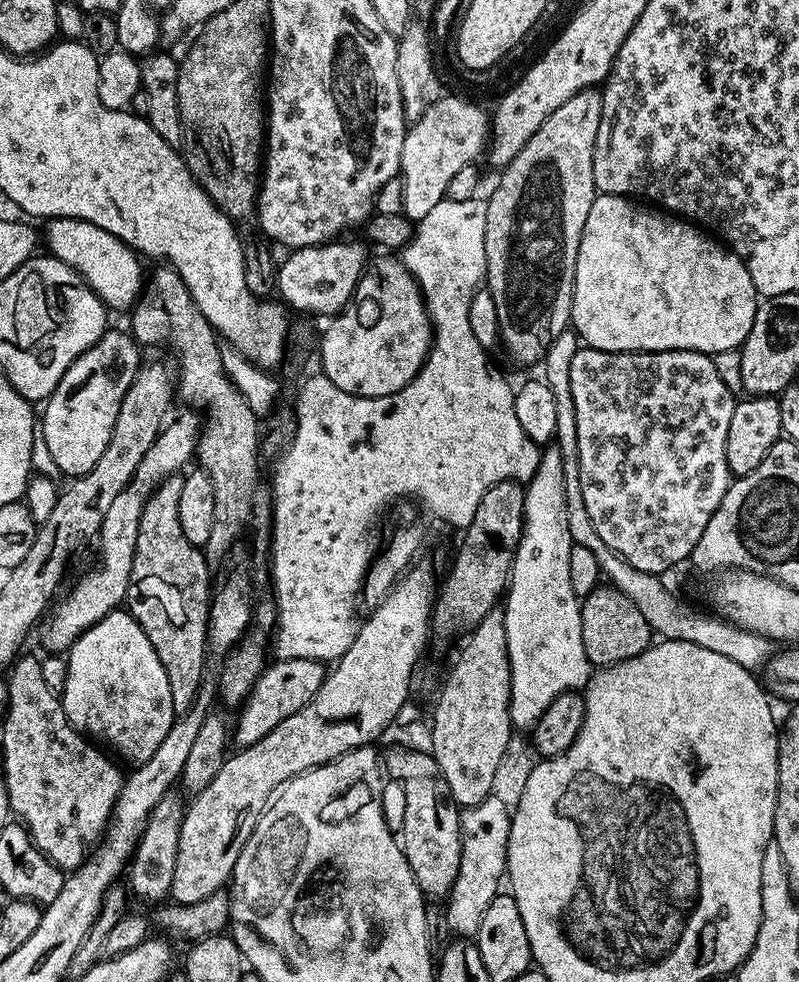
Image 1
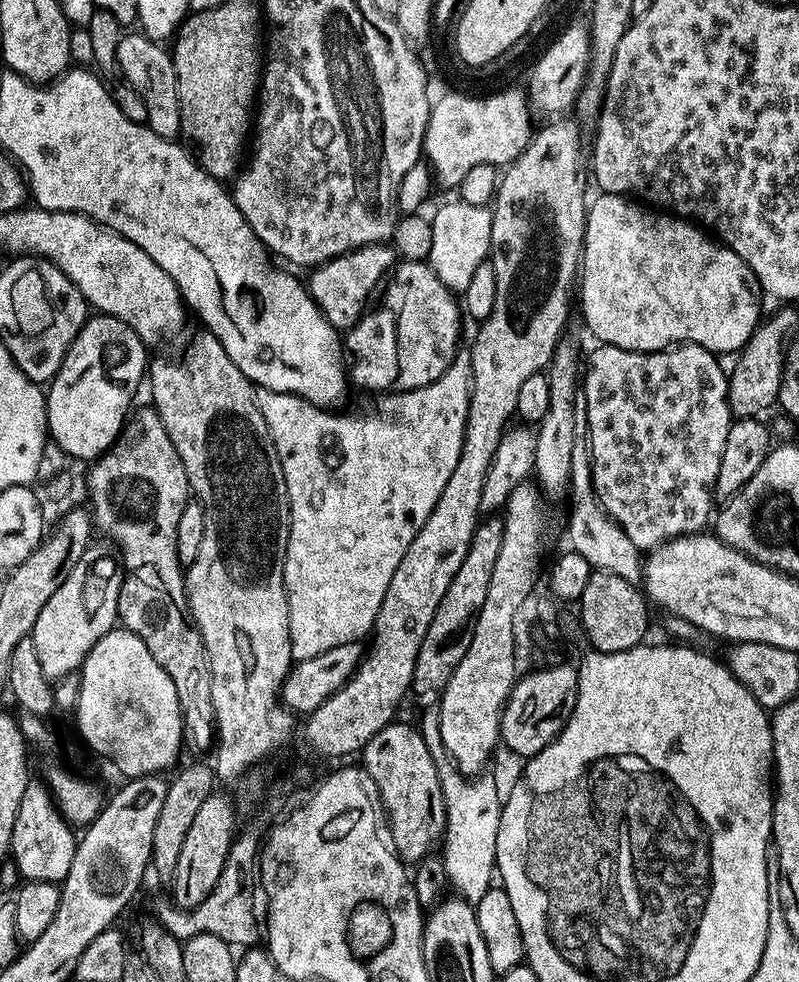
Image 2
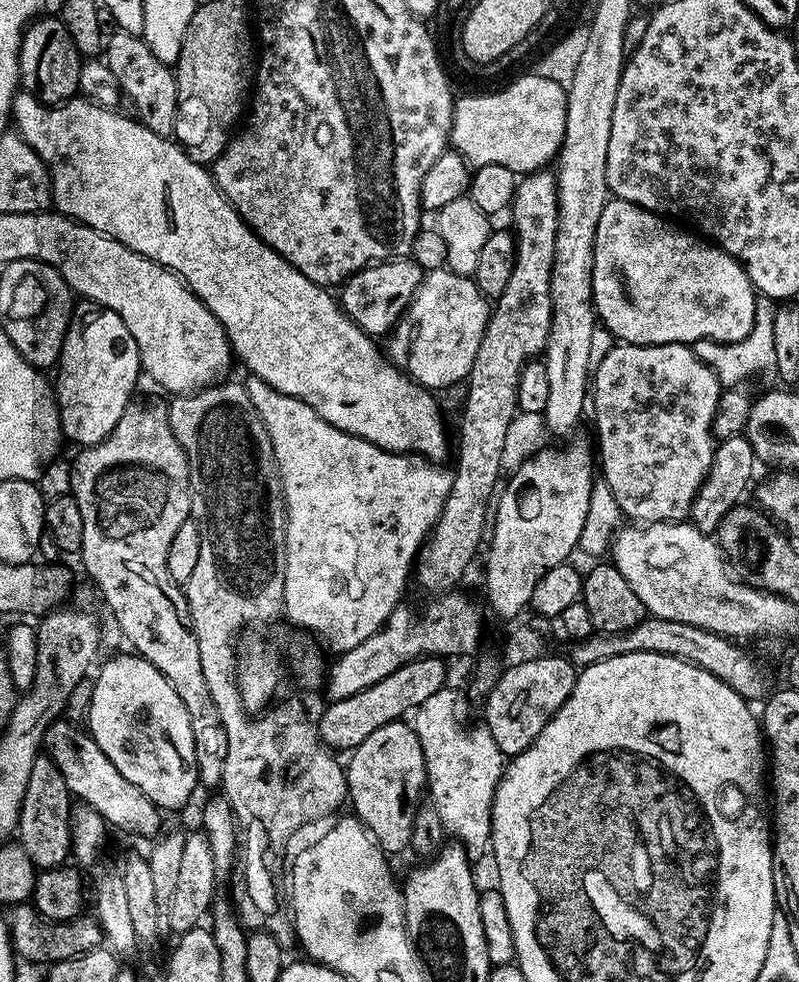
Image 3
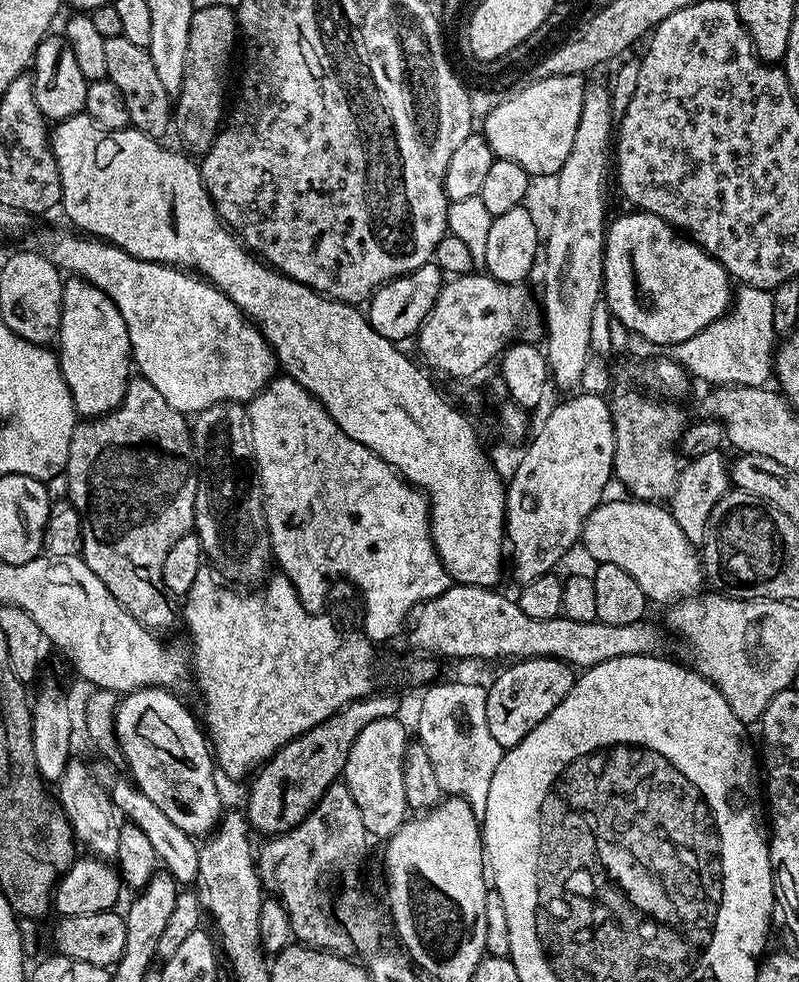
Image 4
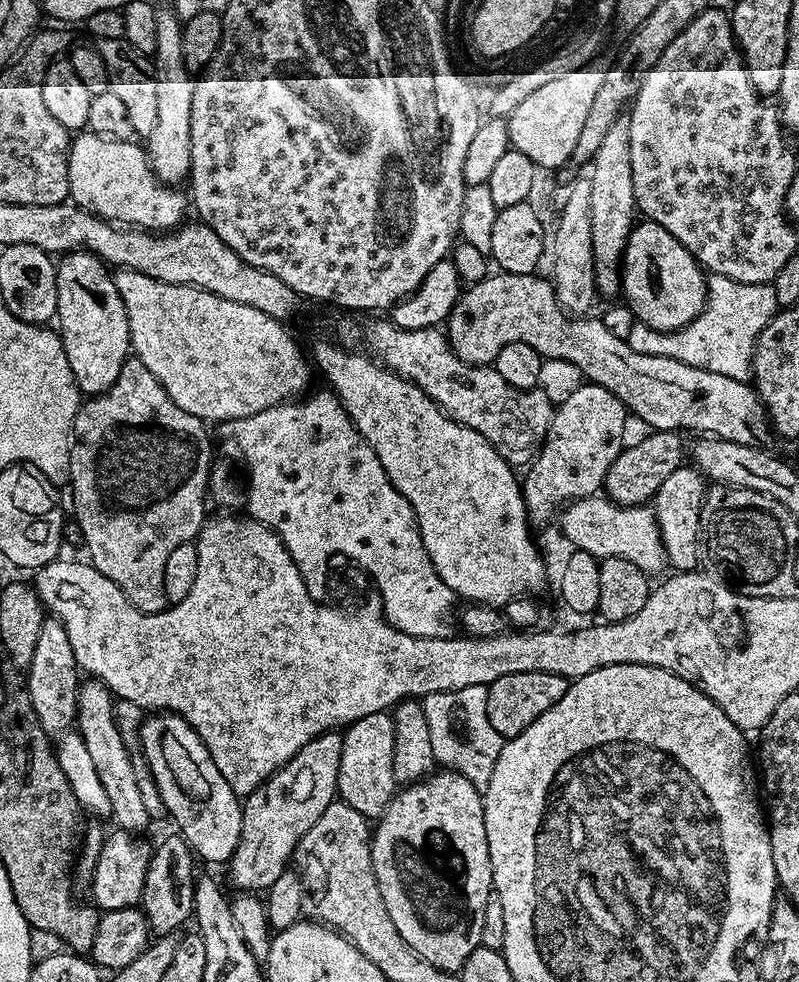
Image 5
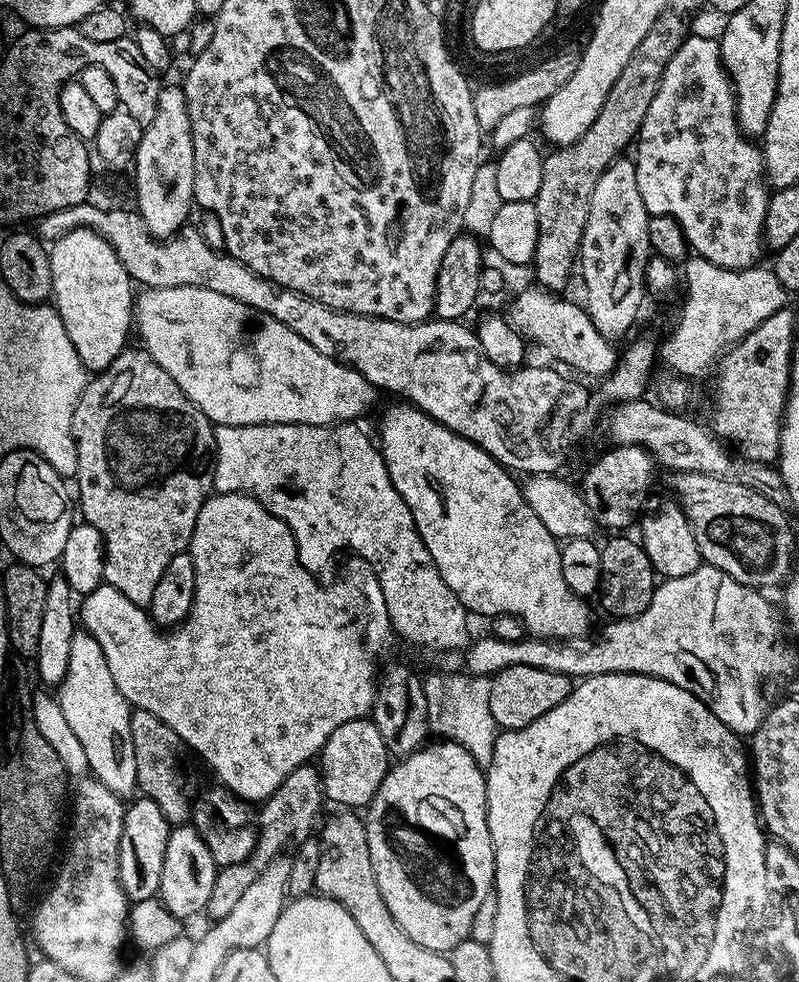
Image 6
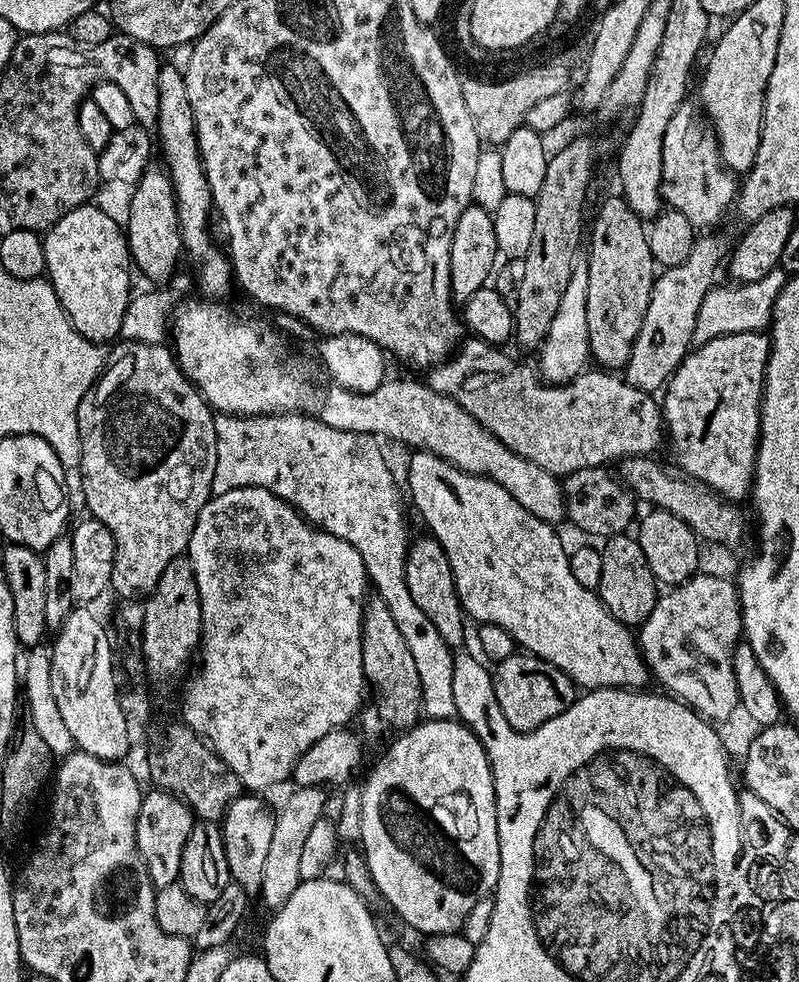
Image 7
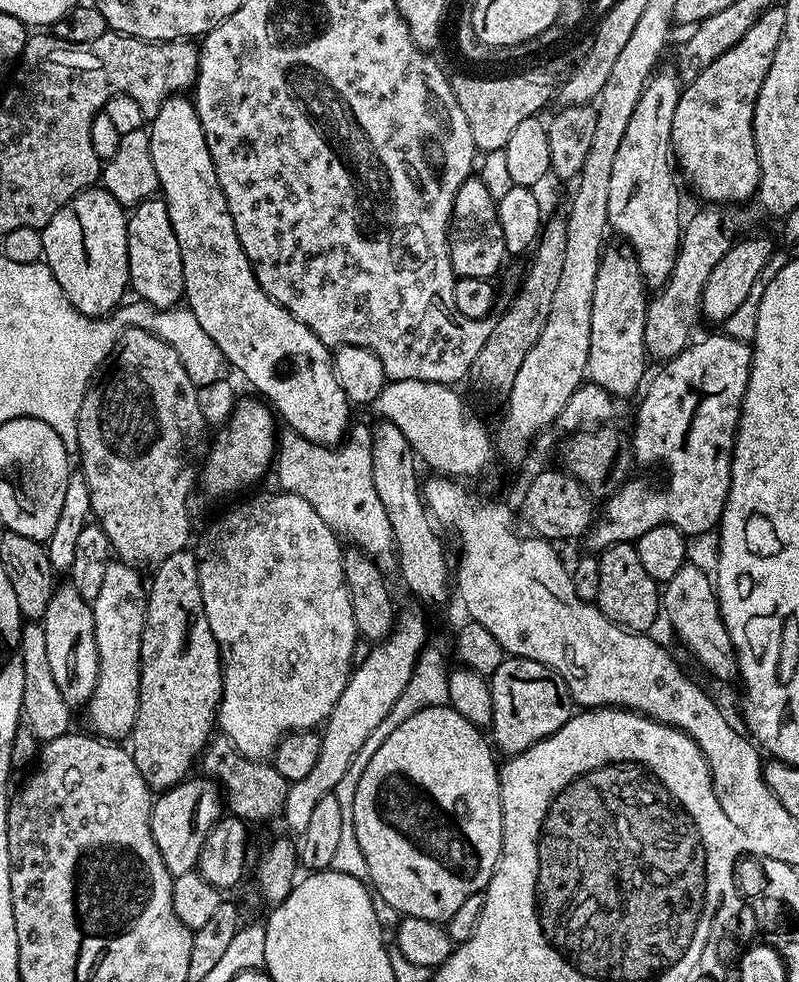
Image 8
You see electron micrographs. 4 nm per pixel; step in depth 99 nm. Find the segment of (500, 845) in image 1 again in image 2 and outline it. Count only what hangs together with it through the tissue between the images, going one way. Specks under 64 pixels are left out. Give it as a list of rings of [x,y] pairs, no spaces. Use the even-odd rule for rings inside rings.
[[[432,710],[424,716],[424,721],[418,724],[418,730],[424,735],[426,746],[436,763],[436,769],[440,775],[440,785],[444,795],[444,834],[442,837],[442,857],[444,860],[447,883],[451,891],[459,899],[467,900],[469,904],[475,906],[486,894],[488,888],[493,887],[496,870],[496,847],[498,846],[498,826],[500,825],[500,809],[502,807],[502,792],[496,789],[496,780],[489,774],[481,774],[475,778],[463,776],[448,757],[448,752],[442,746],[442,730],[440,729],[439,711]]]

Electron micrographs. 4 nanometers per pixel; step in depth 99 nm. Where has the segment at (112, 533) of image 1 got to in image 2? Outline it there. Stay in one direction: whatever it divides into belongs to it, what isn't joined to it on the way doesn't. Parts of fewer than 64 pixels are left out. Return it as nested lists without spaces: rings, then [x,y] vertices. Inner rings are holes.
[[[100,542],[104,544],[89,543],[88,549],[82,554],[82,558],[78,558],[78,562],[74,562],[74,570],[70,570],[70,574],[66,574],[66,582],[62,582],[62,586],[58,586],[58,590],[54,590],[54,595],[46,601],[46,606],[42,606],[41,612],[38,614],[38,622],[34,622],[34,630],[30,639],[34,642],[34,650],[38,653],[38,663],[42,666],[42,674],[46,674],[49,682],[58,682],[62,678],[66,678],[66,674],[71,672],[79,672],[81,666],[84,665],[86,654],[90,654],[90,650],[94,650],[94,642],[98,642],[98,638],[105,636],[107,632],[112,631],[118,624],[118,594],[122,590],[122,582],[124,574],[122,565],[118,559],[117,553],[114,551],[113,545],[108,542]]]

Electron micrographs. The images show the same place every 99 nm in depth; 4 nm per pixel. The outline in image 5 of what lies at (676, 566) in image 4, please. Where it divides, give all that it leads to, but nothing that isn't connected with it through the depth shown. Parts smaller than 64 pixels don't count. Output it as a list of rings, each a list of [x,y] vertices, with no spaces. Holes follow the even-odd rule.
[[[597,494],[572,501],[559,513],[559,524],[565,538],[572,543],[573,549],[600,560],[611,556],[626,558],[626,562],[634,562],[634,566],[649,574],[666,568],[664,543],[658,530],[656,513],[651,507],[639,504],[627,508],[609,500],[607,495]]]

